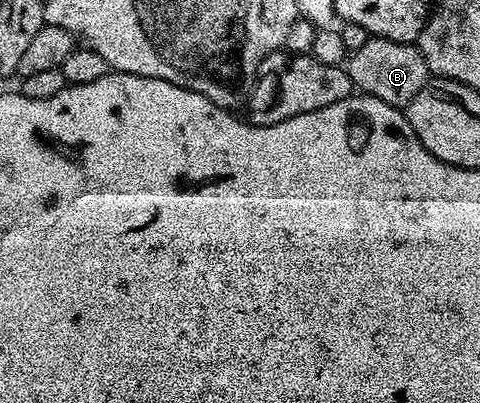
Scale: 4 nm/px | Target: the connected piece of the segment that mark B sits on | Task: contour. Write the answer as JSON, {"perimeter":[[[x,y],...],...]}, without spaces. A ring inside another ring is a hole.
{"perimeter":[[[374,36],[368,37],[367,42],[361,44],[361,48],[350,51],[345,69],[356,91],[400,108],[406,108],[413,96],[417,96],[417,92],[421,92],[421,88],[429,80],[427,62],[421,56],[418,45]]]}

